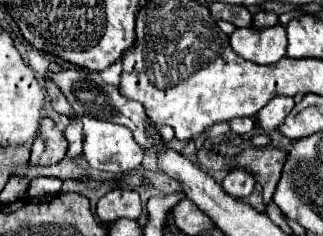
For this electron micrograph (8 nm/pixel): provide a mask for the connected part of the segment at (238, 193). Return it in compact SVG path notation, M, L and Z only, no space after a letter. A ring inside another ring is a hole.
M231 171L225 179L223 179L223 189L235 197L235 199L241 199L241 197L247 197L251 195L251 191L255 189L255 179L251 179L251 173L249 171Z

